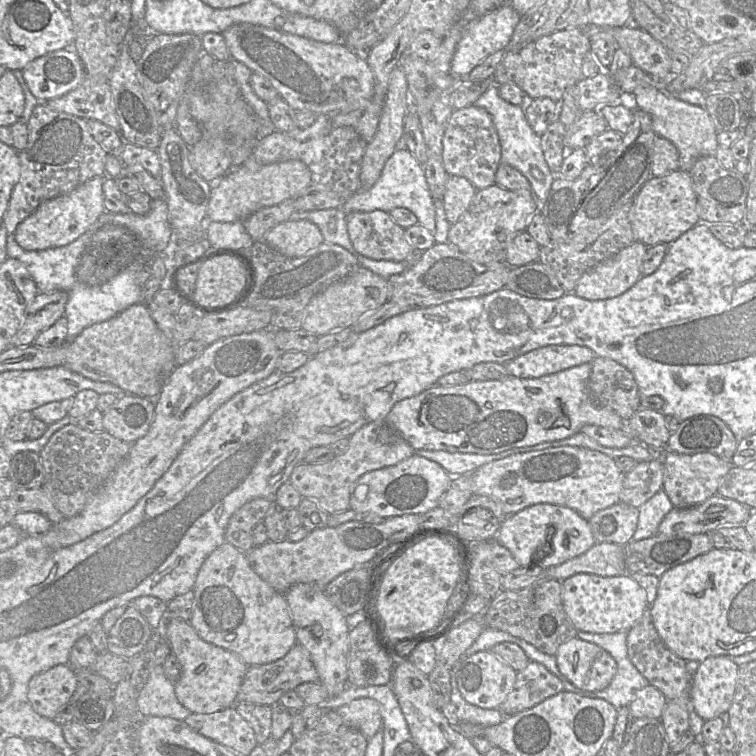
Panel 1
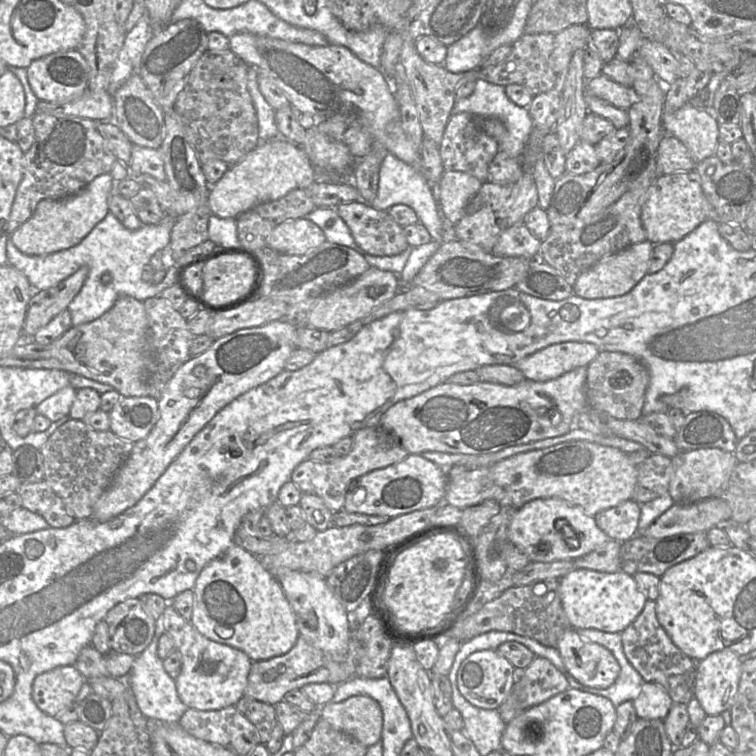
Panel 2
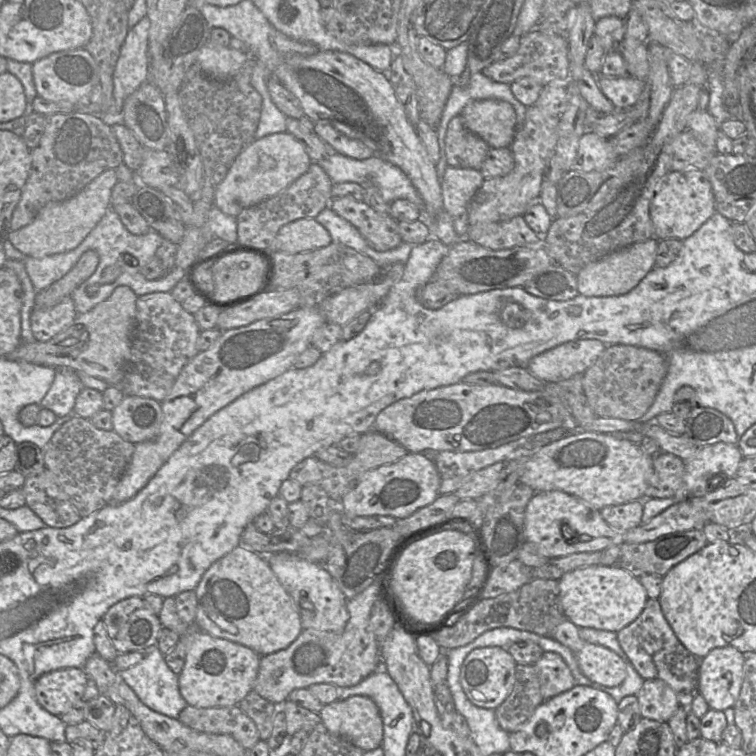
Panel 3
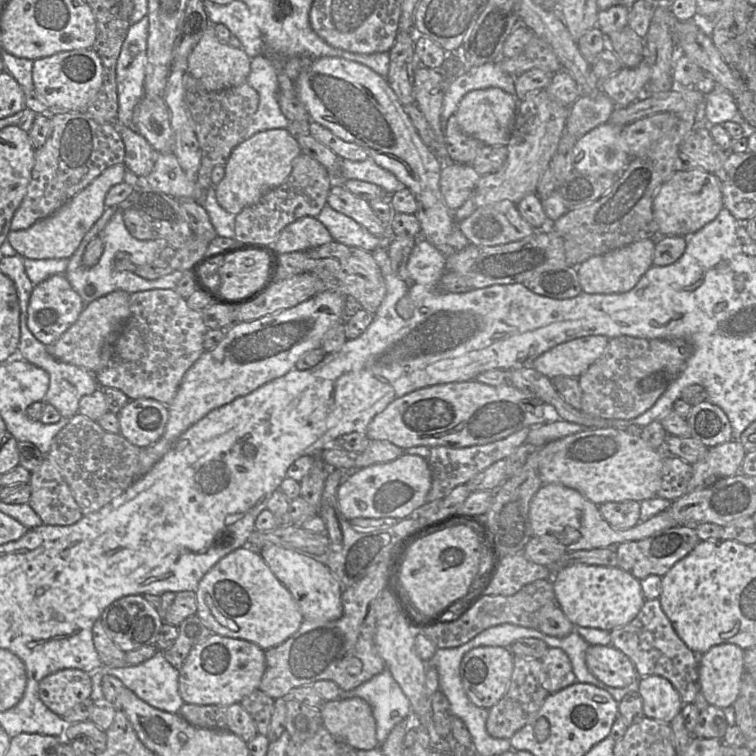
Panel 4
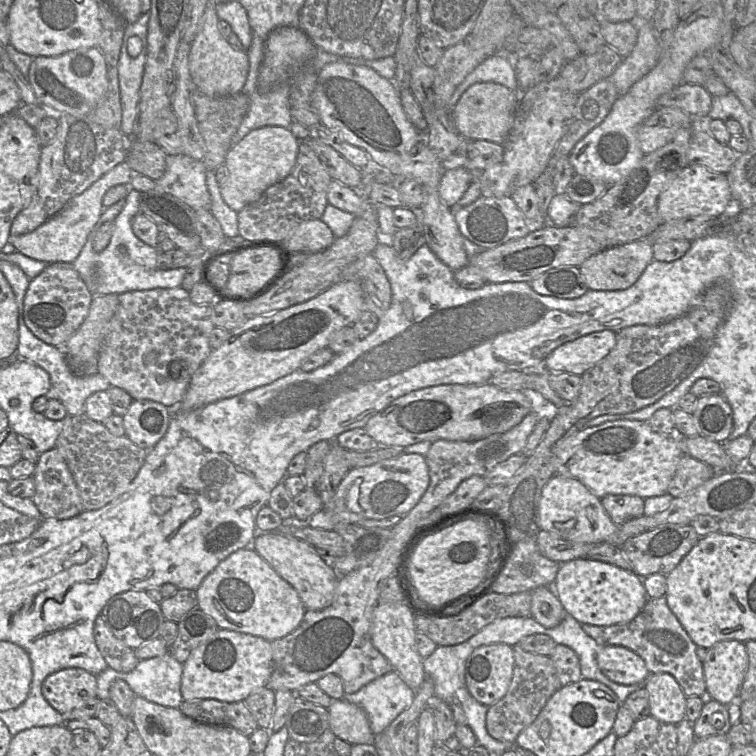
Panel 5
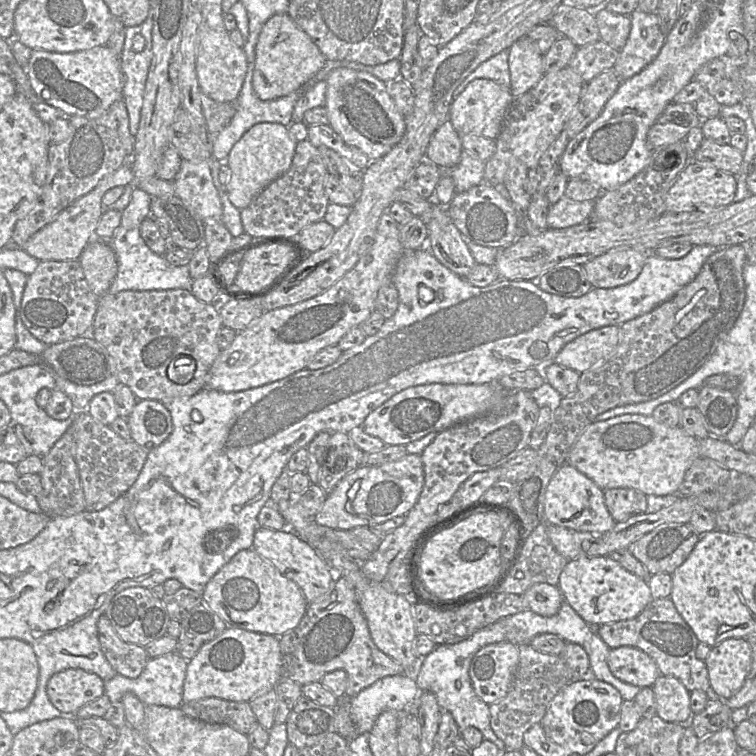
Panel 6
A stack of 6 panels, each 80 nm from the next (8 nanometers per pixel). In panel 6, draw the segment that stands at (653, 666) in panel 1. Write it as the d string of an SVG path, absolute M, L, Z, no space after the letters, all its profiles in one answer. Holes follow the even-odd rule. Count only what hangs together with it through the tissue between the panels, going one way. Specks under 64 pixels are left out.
M670 598L652 599L636 617L603 624L596 627L596 633L610 649L622 646L641 649L655 661L660 675L677 678L689 692L706 692L710 687L706 664L695 655L699 641Z

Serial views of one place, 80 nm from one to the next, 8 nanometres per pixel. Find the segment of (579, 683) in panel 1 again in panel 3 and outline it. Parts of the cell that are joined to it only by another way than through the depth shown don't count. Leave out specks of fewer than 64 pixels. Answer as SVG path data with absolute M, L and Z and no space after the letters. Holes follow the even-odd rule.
M565 619L555 628L552 638L573 652L579 670L589 680L605 687L619 686L627 676L626 661L607 647L584 641L579 637L578 629L570 620Z

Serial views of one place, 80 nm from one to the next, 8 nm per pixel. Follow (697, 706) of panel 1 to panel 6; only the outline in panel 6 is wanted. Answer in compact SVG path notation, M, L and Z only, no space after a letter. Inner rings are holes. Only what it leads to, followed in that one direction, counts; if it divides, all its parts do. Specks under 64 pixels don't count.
M728 638L711 648L704 660L710 687L718 699L727 700L743 685L752 663L752 650L745 638Z

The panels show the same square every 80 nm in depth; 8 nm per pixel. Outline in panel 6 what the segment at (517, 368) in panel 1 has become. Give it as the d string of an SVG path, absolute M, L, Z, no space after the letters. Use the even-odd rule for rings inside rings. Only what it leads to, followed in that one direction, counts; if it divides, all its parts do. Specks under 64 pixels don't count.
M620 326L594 329L566 344L554 362L581 374L605 362L614 354L619 341Z

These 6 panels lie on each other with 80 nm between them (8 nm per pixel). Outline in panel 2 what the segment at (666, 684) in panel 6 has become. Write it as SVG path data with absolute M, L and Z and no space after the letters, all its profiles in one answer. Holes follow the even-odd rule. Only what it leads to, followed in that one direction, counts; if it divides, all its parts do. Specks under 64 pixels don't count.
M644 682L639 695L633 700L638 718L664 720L673 701L667 691L652 682Z

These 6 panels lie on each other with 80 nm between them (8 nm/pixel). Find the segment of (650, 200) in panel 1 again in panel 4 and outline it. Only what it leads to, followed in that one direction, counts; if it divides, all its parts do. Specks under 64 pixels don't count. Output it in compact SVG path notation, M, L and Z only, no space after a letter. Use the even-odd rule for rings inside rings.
M700 169L676 171L656 192L653 215L658 235L690 236L713 221L722 208L724 199L718 177Z

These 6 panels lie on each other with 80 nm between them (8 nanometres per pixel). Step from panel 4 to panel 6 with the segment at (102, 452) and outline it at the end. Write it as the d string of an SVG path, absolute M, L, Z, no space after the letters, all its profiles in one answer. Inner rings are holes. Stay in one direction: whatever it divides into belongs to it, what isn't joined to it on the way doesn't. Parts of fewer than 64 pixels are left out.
M88 412L75 414L73 437L75 461L84 493L85 508L99 511L124 494L136 481L149 450L133 440L124 440L109 426L96 421Z

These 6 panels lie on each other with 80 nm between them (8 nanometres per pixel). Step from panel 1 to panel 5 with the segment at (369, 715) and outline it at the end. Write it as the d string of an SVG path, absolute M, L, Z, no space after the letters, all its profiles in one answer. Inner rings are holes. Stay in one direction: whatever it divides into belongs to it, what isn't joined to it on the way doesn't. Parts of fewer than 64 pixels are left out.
M345 699L333 700L327 708L330 730L351 745L373 744L375 735L371 730L366 712Z

